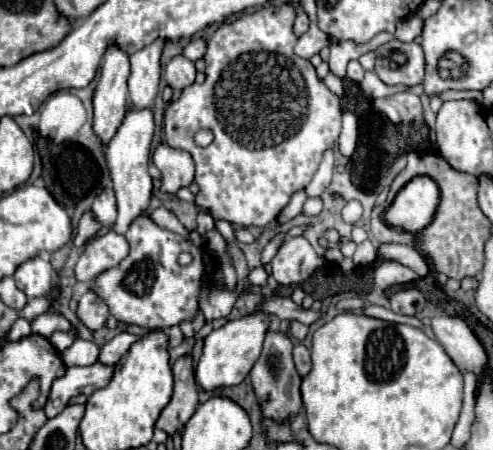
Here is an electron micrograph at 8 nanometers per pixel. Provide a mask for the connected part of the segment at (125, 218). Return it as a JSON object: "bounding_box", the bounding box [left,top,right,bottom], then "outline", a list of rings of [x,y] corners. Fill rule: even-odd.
{"bounding_box":[105,108,153,232],"outline":[[[129,108],[117,134],[105,144],[105,158],[107,158],[107,168],[113,178],[113,190],[117,196],[117,222],[113,226],[115,232],[127,232],[129,224],[149,206],[153,182],[147,172],[149,164],[149,154],[151,154],[151,140],[153,140],[153,110],[151,108]]]}

